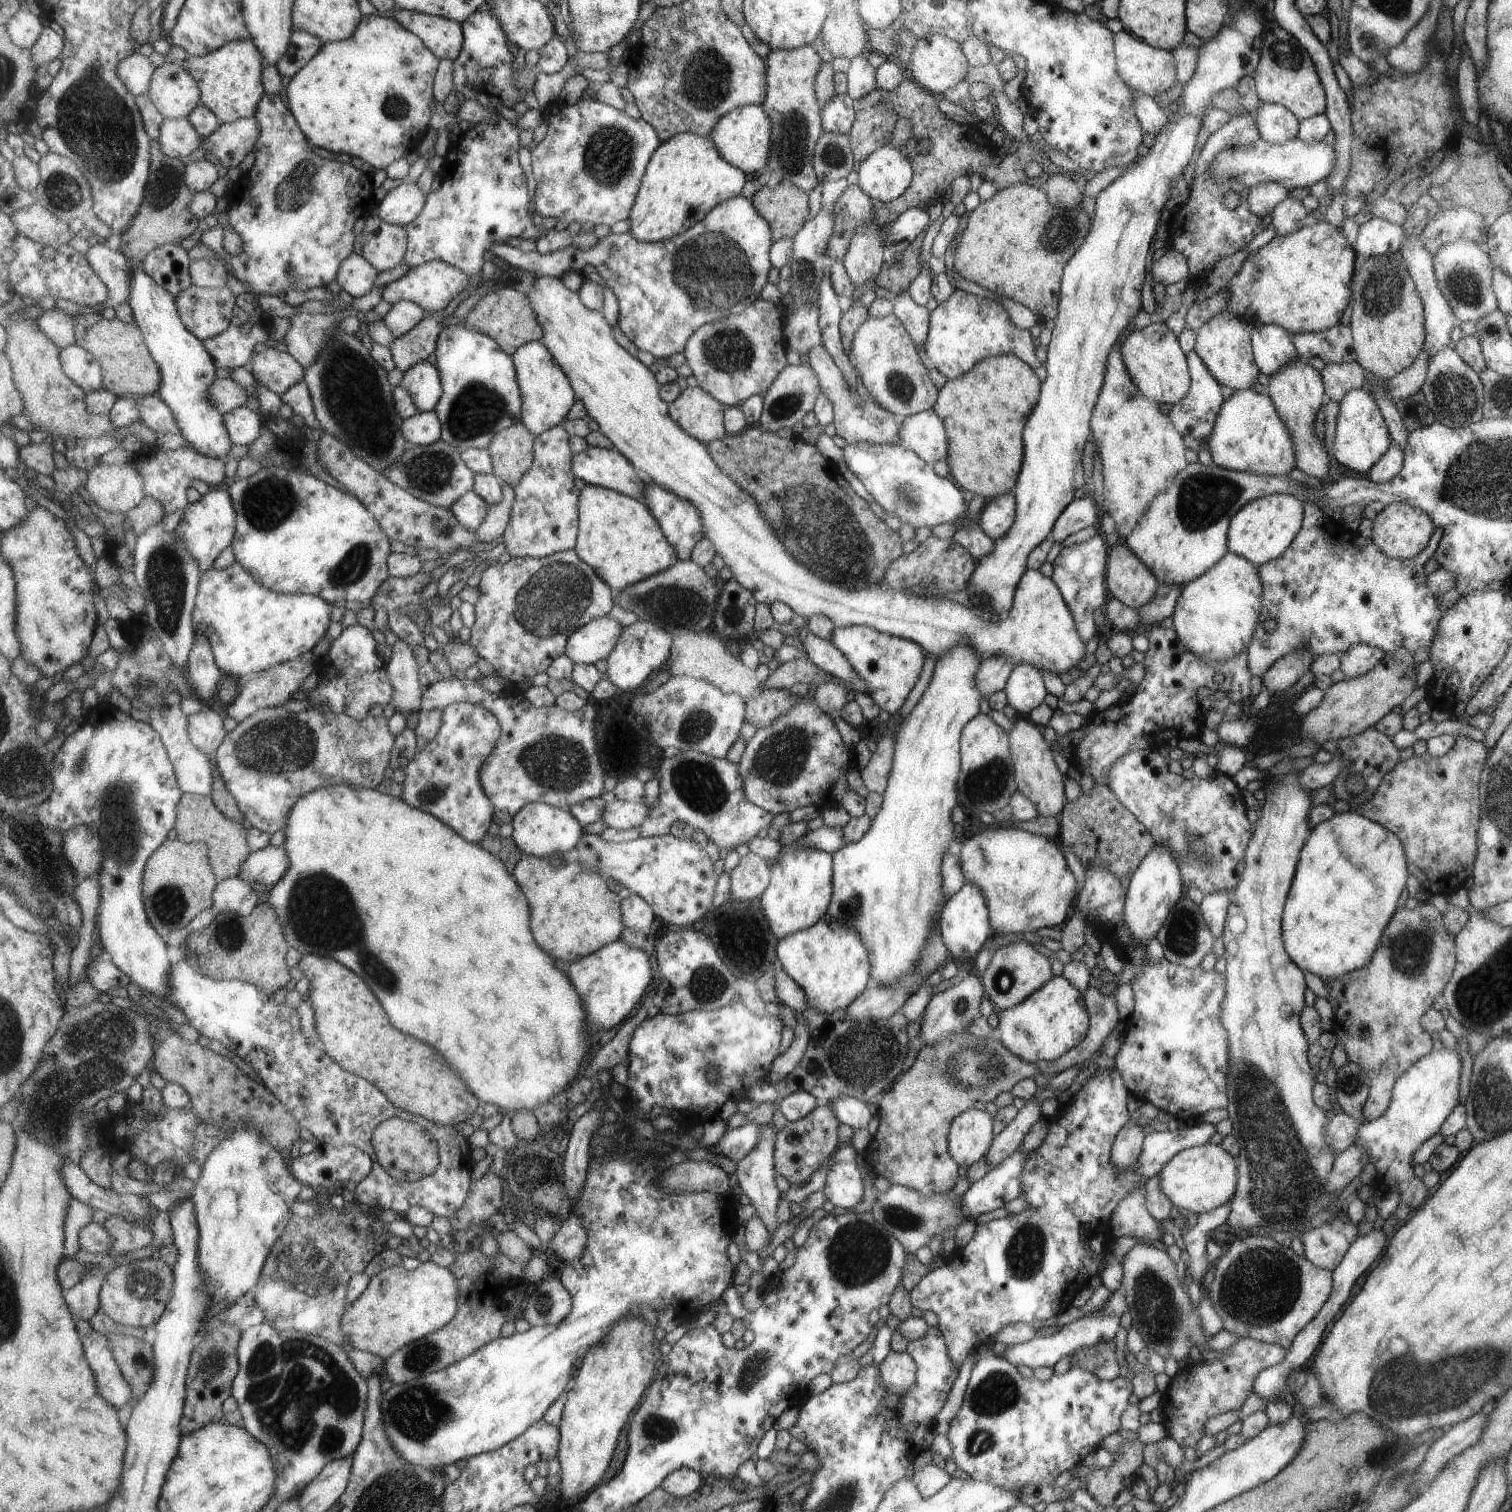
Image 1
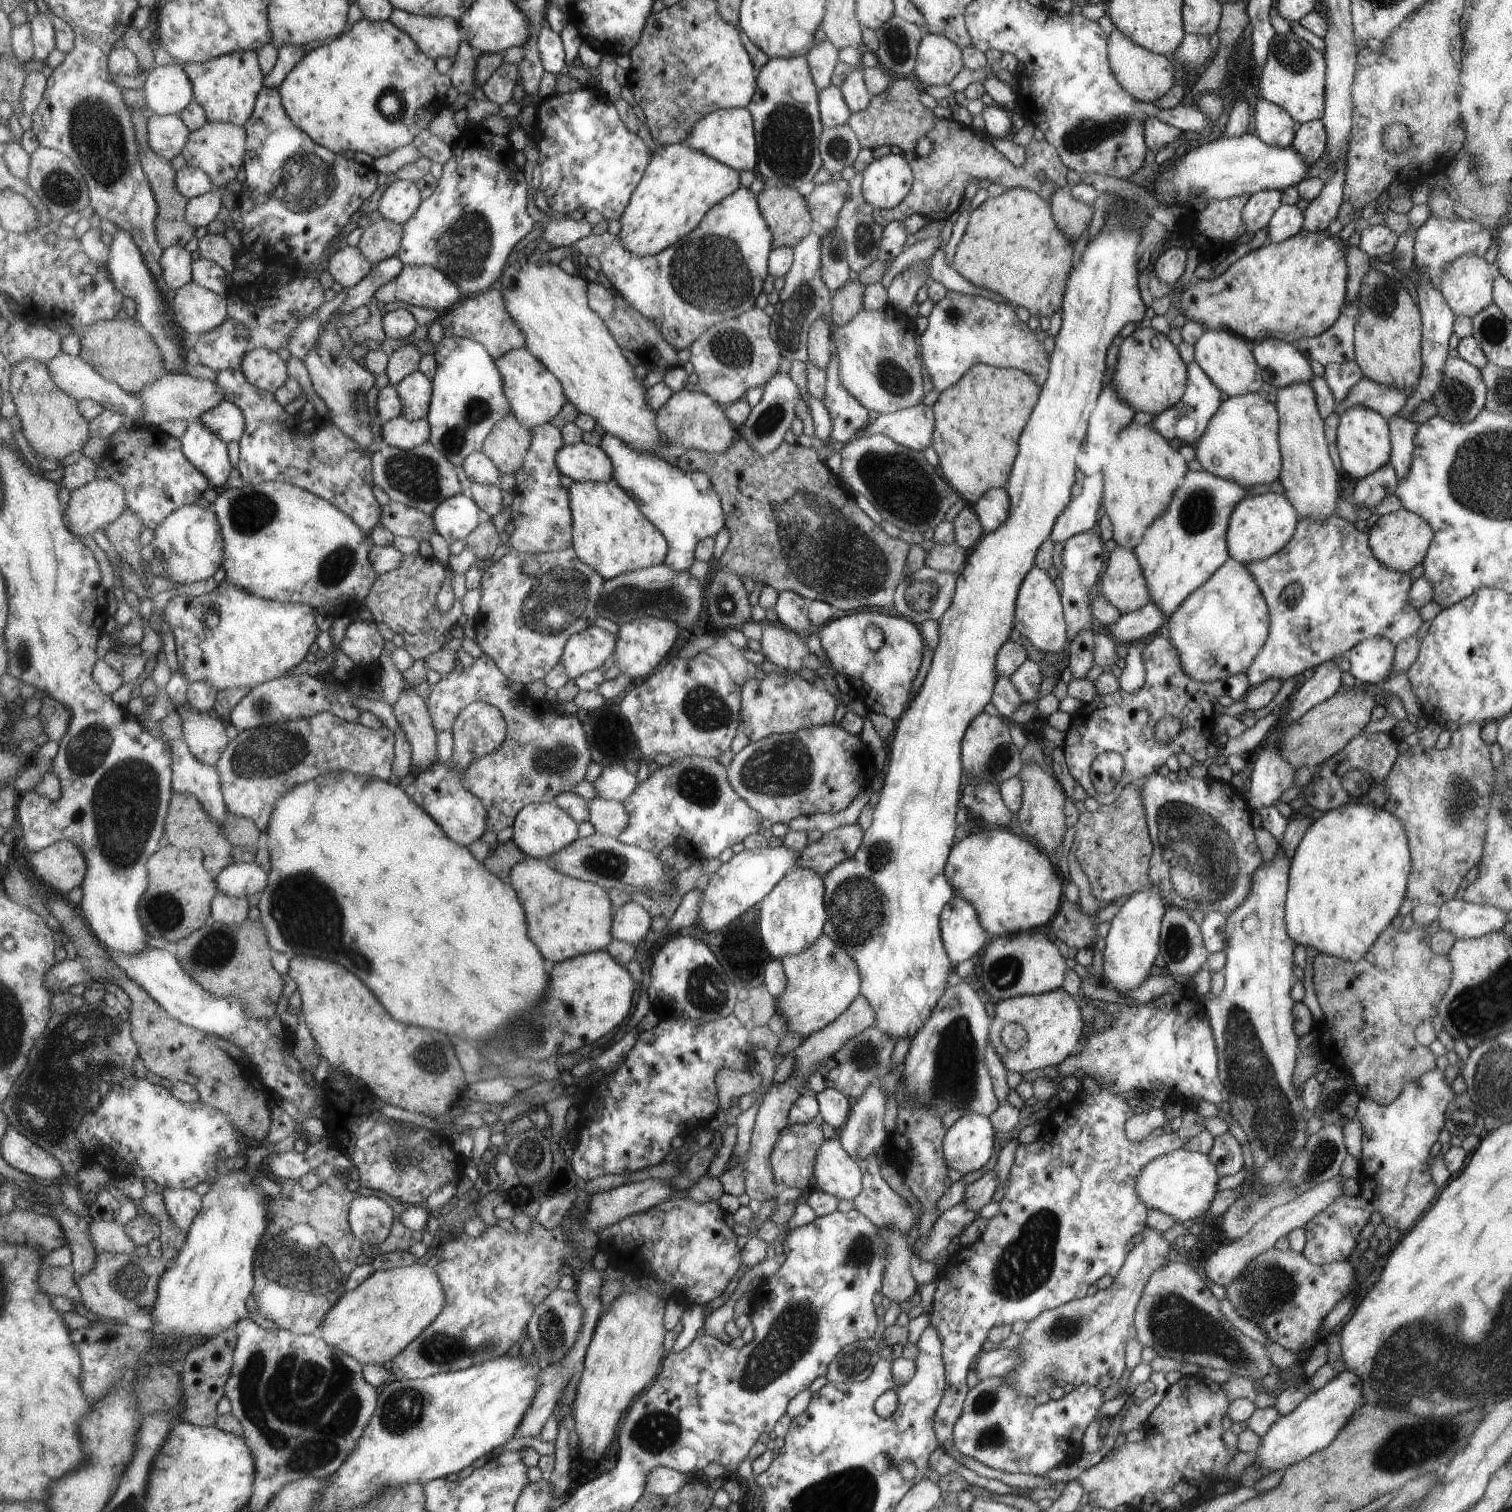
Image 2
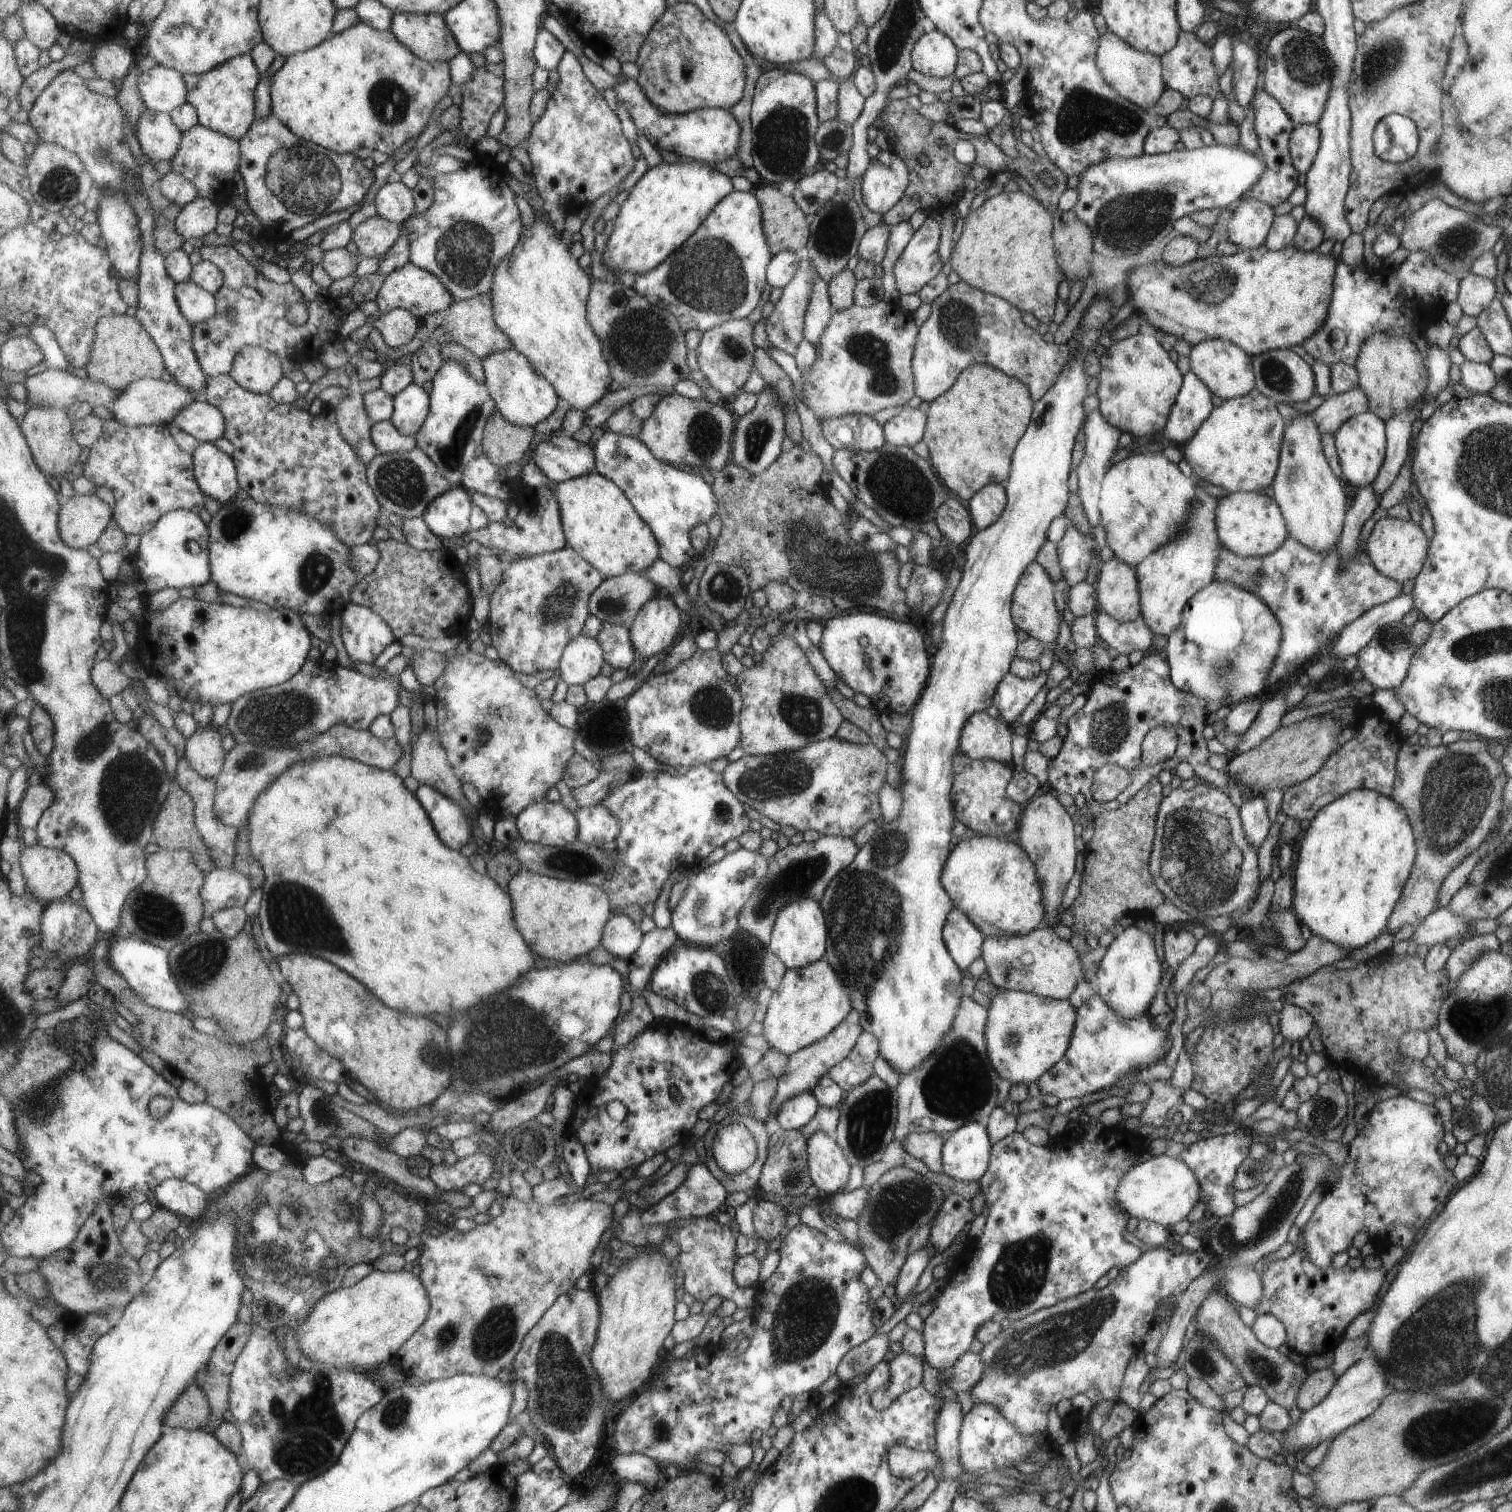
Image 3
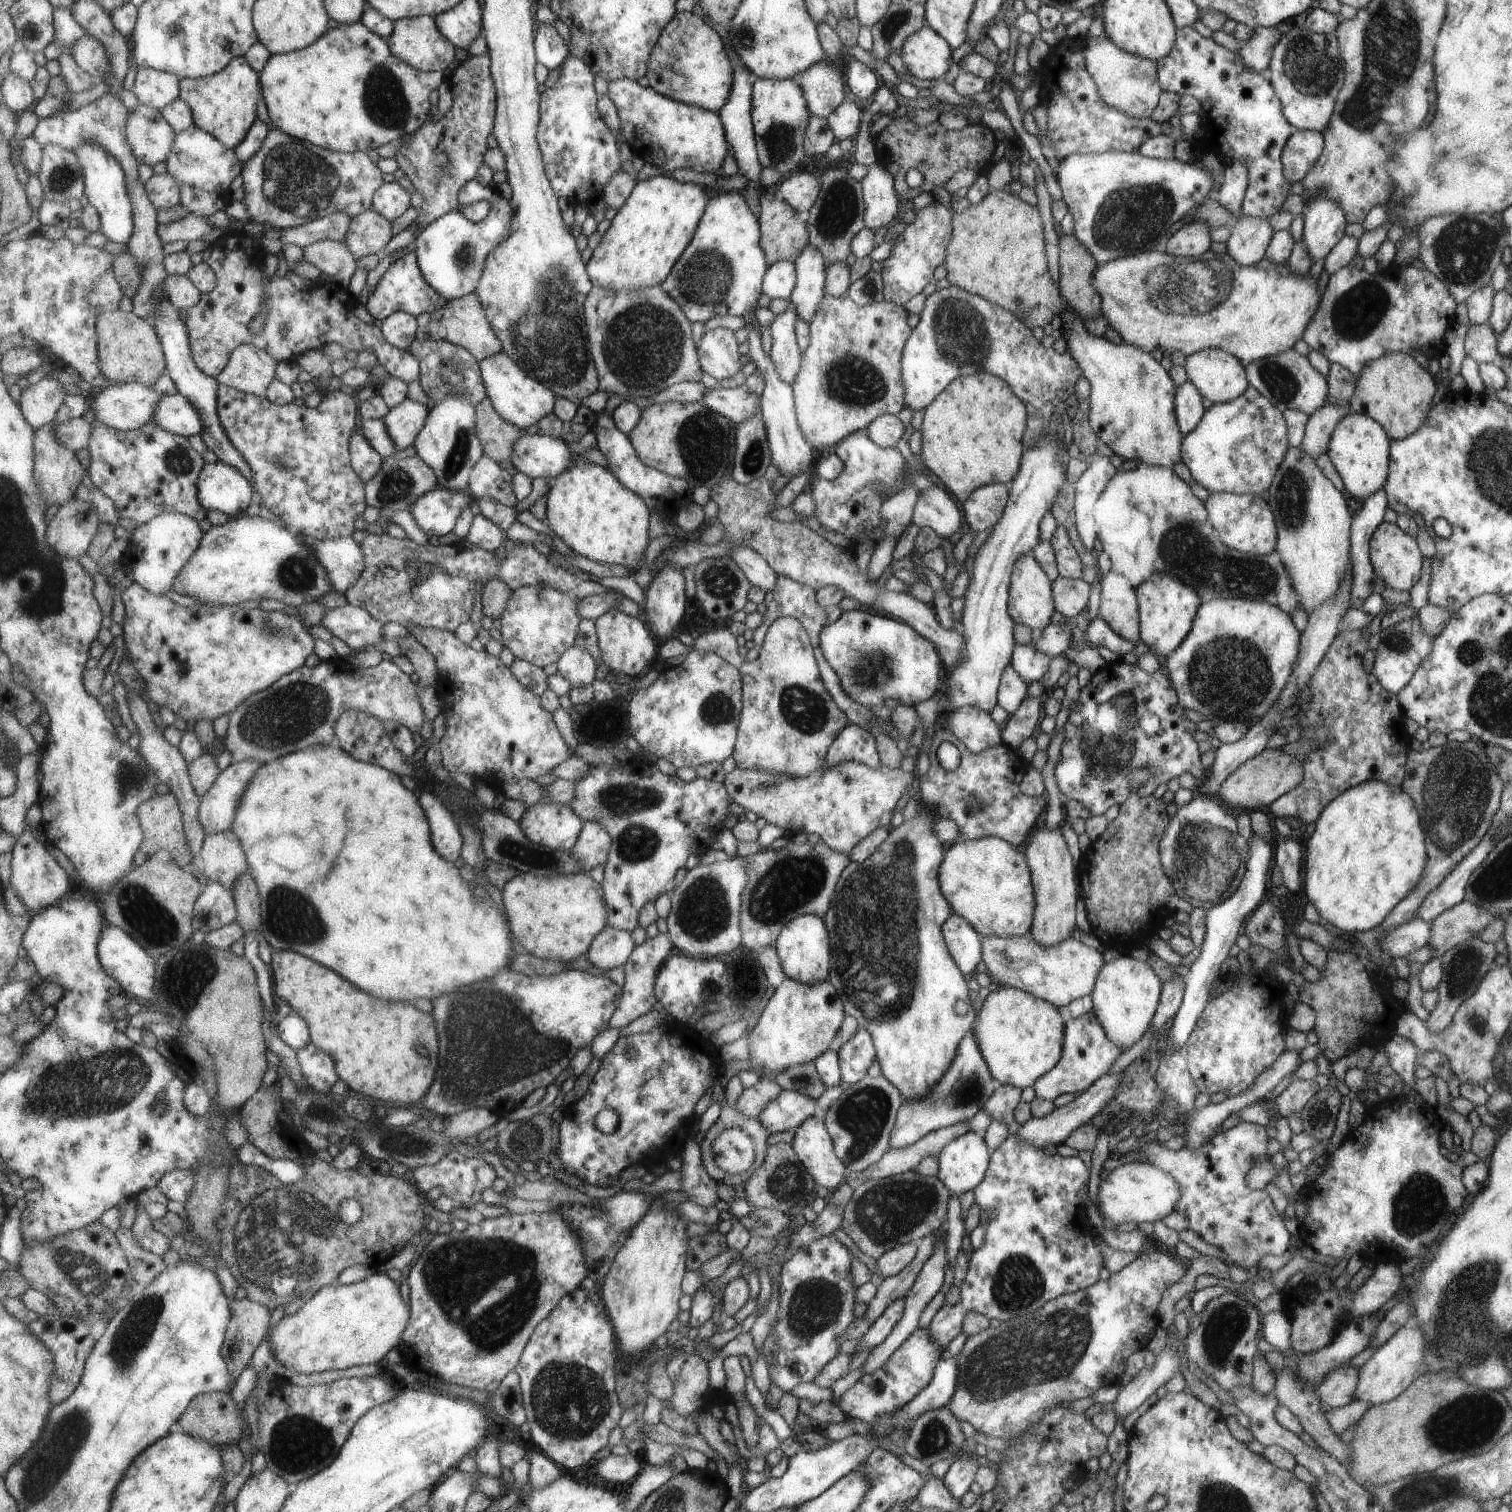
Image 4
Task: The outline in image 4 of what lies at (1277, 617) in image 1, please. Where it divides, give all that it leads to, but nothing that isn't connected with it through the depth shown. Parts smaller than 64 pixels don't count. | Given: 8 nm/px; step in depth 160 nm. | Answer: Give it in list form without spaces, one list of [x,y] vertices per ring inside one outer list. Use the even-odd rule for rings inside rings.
[[[1144,463],[1131,470],[1116,470],[1101,495],[1093,504],[1094,522],[1098,527],[1098,538],[1103,552],[1111,561],[1111,569],[1123,578],[1130,580],[1135,588],[1146,582],[1151,574],[1165,572],[1171,578],[1183,580],[1185,586],[1193,586],[1202,602],[1211,598],[1255,599],[1277,606],[1288,615],[1294,610],[1301,610],[1302,599],[1294,588],[1294,579],[1282,562],[1277,550],[1265,555],[1249,555],[1235,551],[1222,544],[1221,536],[1205,514],[1203,504],[1191,494],[1188,484],[1179,480],[1171,469],[1161,466],[1148,466]]]

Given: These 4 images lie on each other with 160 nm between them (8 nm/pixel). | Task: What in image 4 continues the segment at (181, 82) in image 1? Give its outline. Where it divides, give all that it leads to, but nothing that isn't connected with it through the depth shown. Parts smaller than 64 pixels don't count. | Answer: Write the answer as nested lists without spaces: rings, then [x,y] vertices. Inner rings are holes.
[[[150,67],[138,69],[132,92],[139,104],[163,110],[181,98],[181,79],[175,74],[162,72]]]

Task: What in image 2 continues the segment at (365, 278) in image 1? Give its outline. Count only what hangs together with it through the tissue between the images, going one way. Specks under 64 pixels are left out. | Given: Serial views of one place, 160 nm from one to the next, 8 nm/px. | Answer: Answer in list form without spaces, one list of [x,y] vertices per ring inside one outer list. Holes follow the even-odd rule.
[[[345,245],[332,254],[328,269],[336,280],[345,288],[352,289],[374,268],[372,263],[358,245]]]

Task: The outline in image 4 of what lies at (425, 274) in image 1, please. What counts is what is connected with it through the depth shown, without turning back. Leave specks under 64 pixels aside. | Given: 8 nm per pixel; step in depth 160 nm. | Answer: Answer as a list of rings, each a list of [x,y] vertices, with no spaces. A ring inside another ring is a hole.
[[[415,251],[409,252],[401,259],[396,260],[380,278],[375,290],[369,294],[367,309],[371,316],[377,320],[385,321],[395,312],[404,311],[419,317],[421,314],[435,312],[444,308],[449,302],[435,286],[431,286],[425,278],[423,270],[419,267]]]

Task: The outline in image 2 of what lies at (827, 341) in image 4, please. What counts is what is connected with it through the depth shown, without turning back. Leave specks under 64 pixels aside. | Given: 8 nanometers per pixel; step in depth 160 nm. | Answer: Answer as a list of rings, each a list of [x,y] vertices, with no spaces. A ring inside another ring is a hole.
[[[886,304],[879,310],[861,309],[848,323],[837,326],[832,332],[834,355],[838,360],[839,380],[851,393],[857,402],[866,409],[873,410],[879,415],[892,413],[905,407],[910,407],[921,400],[923,396],[923,378],[921,378],[921,366],[917,360],[917,346],[913,342],[913,330],[909,330],[909,317],[902,311],[895,310]]]

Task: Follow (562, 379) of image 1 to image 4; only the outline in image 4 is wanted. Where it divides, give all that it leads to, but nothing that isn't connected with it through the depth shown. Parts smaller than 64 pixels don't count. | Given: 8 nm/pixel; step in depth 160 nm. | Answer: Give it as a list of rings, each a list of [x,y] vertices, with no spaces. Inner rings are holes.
[[[502,351],[485,358],[480,362],[480,368],[488,398],[494,404],[499,415],[507,422],[514,423],[527,432],[531,426],[540,422],[545,416],[554,413],[557,402],[554,391],[545,383],[527,375],[527,372],[519,366],[519,362],[515,362],[509,354]]]

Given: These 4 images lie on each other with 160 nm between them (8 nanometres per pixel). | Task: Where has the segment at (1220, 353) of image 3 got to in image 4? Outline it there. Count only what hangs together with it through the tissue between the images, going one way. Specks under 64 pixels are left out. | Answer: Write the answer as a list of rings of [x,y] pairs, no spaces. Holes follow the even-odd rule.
[[[1217,347],[1197,350],[1189,354],[1184,363],[1184,370],[1187,379],[1199,390],[1201,397],[1211,401],[1212,404],[1230,402],[1244,394],[1249,386],[1241,360]]]

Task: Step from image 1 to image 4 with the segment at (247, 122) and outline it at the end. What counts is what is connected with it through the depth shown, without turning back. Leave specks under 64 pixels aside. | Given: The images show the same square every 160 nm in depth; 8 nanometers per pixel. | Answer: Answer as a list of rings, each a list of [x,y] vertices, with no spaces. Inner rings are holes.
[[[196,125],[177,135],[166,165],[168,172],[183,188],[182,206],[185,206],[188,212],[199,216],[213,216],[215,212],[223,211],[233,203],[231,184],[243,171],[243,163],[233,148],[226,146],[211,132],[206,132]]]

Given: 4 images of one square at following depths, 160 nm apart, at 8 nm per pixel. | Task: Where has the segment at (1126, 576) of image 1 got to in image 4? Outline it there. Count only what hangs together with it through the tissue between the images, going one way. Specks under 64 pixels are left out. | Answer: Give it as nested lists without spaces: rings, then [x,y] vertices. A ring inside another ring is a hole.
[[[1109,570],[1101,575],[1099,583],[1098,616],[1121,638],[1137,643],[1138,598],[1137,592],[1127,578]]]

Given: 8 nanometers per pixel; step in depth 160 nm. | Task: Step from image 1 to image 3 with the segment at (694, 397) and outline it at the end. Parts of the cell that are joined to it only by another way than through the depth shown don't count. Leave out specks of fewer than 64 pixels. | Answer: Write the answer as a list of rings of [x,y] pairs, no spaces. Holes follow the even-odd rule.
[[[677,393],[669,394],[657,406],[653,416],[642,423],[643,432],[640,440],[643,440],[651,452],[669,464],[688,470],[699,470],[708,475],[717,470],[723,469],[729,460],[729,452],[733,452],[733,442],[731,441],[731,432],[733,430],[733,416],[718,404],[709,404],[705,400],[692,400],[683,397]]]

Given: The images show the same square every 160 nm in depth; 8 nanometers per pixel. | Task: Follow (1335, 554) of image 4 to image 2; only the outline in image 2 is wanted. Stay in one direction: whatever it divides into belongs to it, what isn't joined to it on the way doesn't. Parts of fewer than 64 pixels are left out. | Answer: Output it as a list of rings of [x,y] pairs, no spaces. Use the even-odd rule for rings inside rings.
[[[1291,383],[1274,390],[1278,409],[1278,443],[1282,466],[1278,480],[1282,494],[1293,504],[1298,518],[1326,519],[1333,515],[1337,502],[1337,472],[1330,458],[1325,424],[1318,413],[1314,390],[1309,383]]]

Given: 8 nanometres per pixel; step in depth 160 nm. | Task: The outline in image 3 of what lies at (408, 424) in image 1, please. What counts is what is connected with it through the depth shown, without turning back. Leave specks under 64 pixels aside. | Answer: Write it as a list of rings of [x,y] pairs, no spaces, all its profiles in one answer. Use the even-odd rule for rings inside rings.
[[[390,419],[374,424],[373,440],[380,453],[408,452],[419,444],[415,434],[403,434]]]

